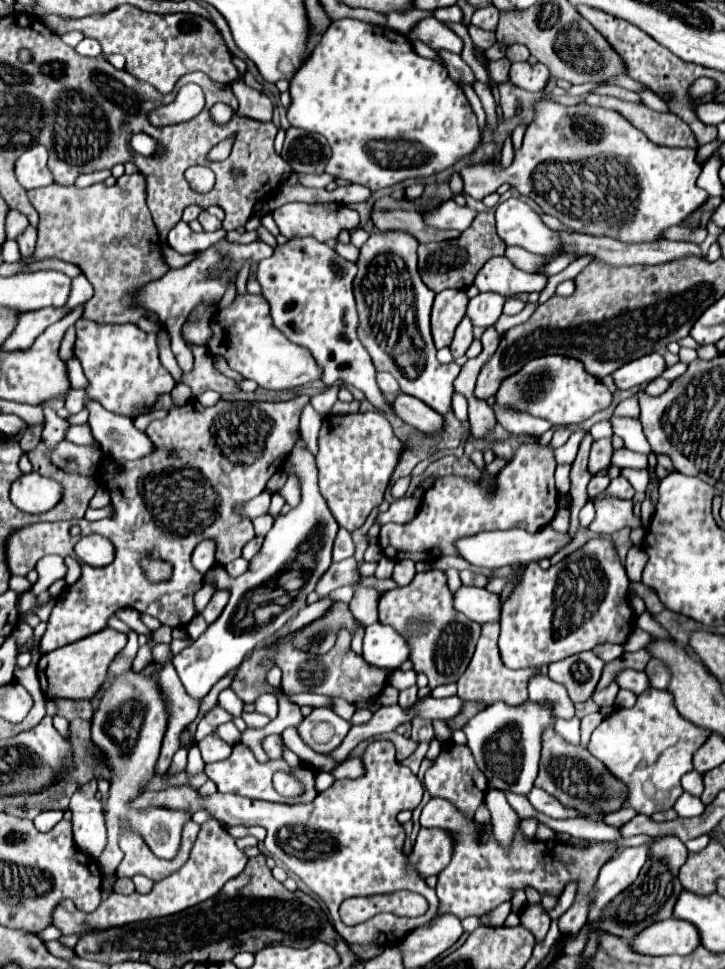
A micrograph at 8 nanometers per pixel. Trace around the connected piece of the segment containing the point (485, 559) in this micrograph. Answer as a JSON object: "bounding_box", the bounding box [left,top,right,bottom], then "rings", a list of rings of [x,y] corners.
{"bounding_box":[454,526,570,568],"rings":[[[546,526],[546,528],[538,530],[536,534],[530,534],[530,532],[520,530],[520,528],[482,532],[482,534],[458,538],[454,548],[462,560],[466,560],[468,564],[472,564],[476,568],[500,568],[506,564],[528,564],[528,562],[534,562],[540,558],[550,558],[560,548],[564,548],[568,542],[570,542],[568,534],[558,534],[550,526]]]}

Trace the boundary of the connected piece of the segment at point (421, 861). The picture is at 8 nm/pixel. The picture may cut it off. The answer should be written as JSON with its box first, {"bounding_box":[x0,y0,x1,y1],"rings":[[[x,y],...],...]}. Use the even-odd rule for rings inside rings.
{"bounding_box":[408,828,452,878],"rings":[[[422,828],[416,836],[414,848],[408,854],[410,868],[418,870],[422,878],[434,876],[442,872],[450,862],[452,838],[446,830],[438,828]]]}

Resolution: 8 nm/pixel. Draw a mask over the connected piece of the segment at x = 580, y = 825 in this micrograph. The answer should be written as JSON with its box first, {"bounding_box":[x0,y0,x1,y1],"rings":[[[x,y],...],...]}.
{"bounding_box":[540,814,622,842],"rings":[[[542,814],[540,822],[546,822],[552,830],[558,834],[568,834],[572,838],[584,838],[584,840],[602,840],[602,842],[618,842],[622,840],[618,828],[608,826],[606,822],[592,822],[592,820],[552,820]]]}

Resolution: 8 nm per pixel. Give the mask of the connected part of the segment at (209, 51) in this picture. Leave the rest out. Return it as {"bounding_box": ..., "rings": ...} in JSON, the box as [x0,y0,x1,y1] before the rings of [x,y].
{"bounding_box":[42,4,238,94],"rings":[[[122,4],[108,14],[94,14],[78,20],[64,20],[58,16],[46,16],[42,22],[54,32],[64,34],[70,30],[80,30],[86,38],[94,38],[102,46],[102,54],[122,54],[126,58],[126,70],[152,84],[162,94],[172,92],[180,76],[188,72],[204,72],[214,82],[230,84],[238,80],[238,70],[232,64],[232,54],[224,44],[216,26],[194,14],[152,14],[138,10],[136,6]]]}

